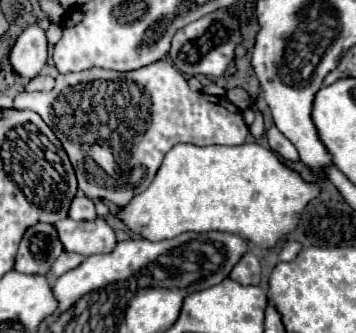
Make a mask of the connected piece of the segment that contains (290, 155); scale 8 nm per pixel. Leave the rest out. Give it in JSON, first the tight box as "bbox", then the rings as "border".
{"bbox":[266,125,298,161],"border":[[[272,125],[270,129],[266,129],[266,137],[268,137],[268,145],[272,151],[276,151],[280,157],[284,157],[286,161],[298,161],[298,151],[296,147],[276,129],[276,125]]]}

